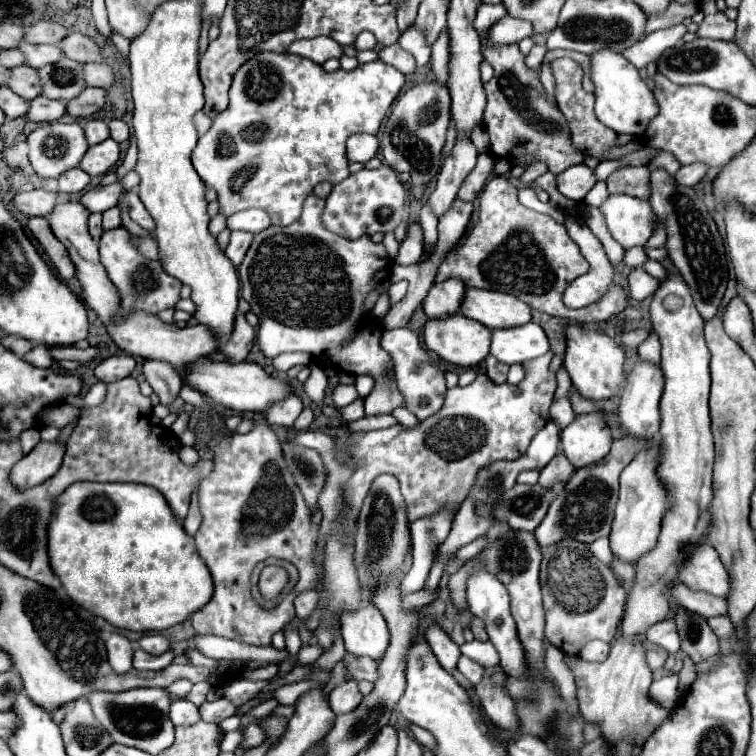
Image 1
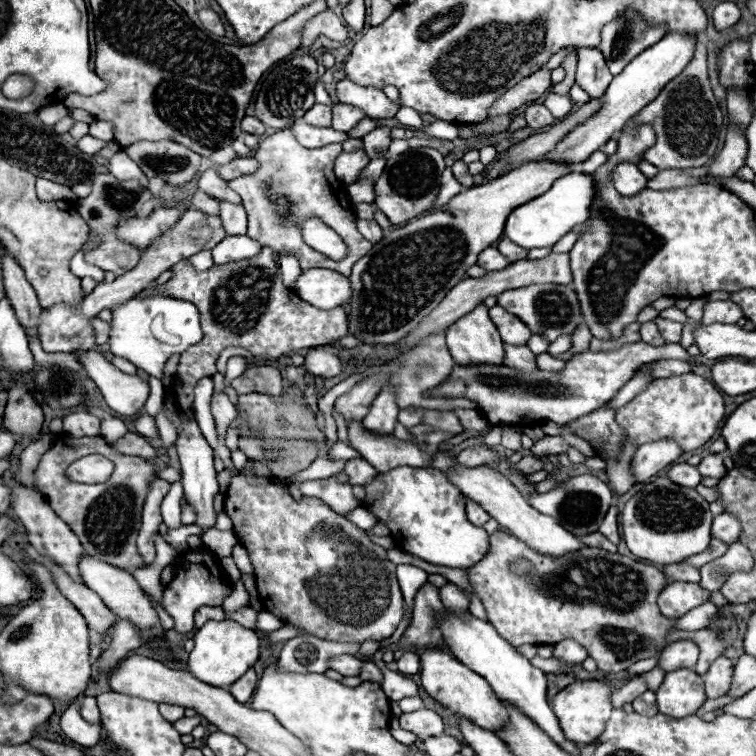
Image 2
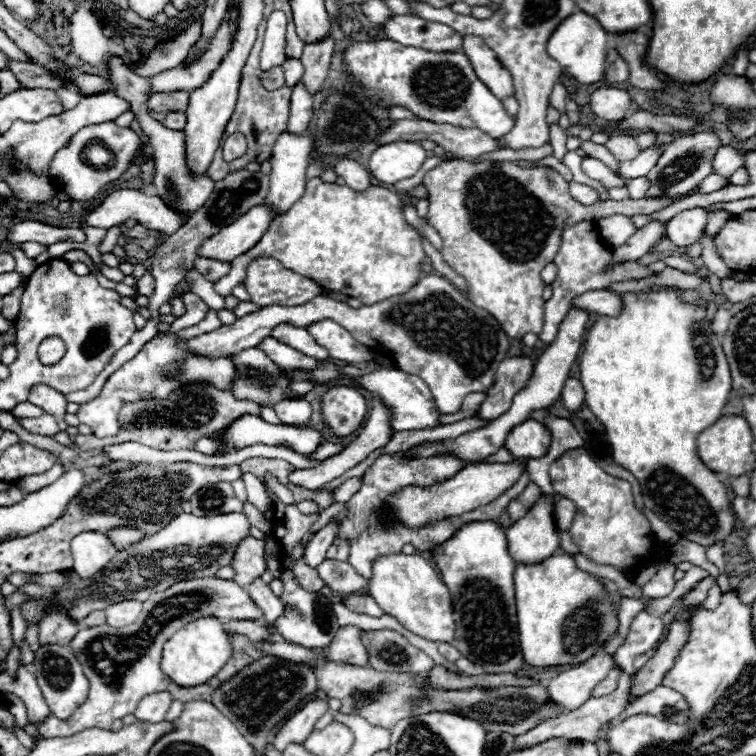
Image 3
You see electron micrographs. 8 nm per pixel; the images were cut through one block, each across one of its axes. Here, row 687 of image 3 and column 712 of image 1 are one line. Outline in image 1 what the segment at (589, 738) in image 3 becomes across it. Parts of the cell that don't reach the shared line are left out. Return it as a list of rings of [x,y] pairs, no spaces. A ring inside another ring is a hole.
[[[720,616],[720,618],[708,618],[708,626],[716,632],[718,638],[730,638],[734,634],[734,626],[730,622],[728,616]]]

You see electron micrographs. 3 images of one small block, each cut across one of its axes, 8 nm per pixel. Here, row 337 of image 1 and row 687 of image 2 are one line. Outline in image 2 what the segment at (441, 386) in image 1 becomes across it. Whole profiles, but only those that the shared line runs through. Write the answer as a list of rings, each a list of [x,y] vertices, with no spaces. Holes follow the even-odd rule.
[[[388,668],[382,670],[384,674],[384,682],[382,682],[382,690],[386,692],[386,696],[390,700],[402,700],[402,698],[408,698],[408,696],[418,696],[418,686],[406,678],[404,674],[400,672],[392,672]]]

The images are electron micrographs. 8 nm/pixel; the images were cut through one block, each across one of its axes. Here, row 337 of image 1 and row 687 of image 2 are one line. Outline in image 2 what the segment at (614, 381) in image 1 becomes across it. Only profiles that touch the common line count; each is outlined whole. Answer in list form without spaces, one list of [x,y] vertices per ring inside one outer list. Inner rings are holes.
[[[576,680],[574,684],[566,686],[564,690],[560,690],[550,706],[558,718],[558,724],[560,724],[560,730],[564,732],[566,740],[574,742],[576,746],[586,746],[586,744],[592,744],[598,740],[598,736],[604,732],[604,726],[608,722],[608,716],[610,716],[610,710],[612,710],[612,704],[610,704],[610,686],[606,682],[598,682],[598,680],[592,680],[592,682],[586,682],[586,680]]]

